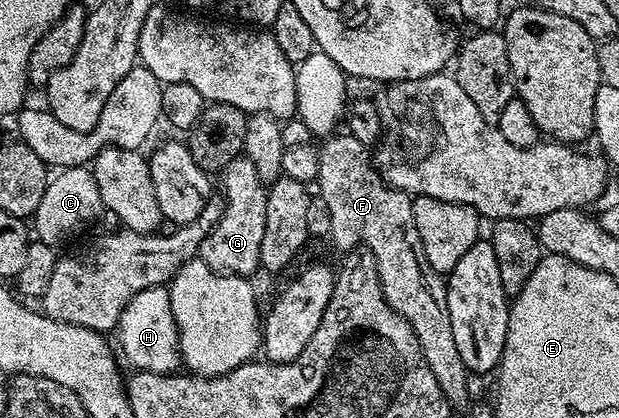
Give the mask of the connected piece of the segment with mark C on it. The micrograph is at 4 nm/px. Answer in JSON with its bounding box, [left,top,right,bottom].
[32,166,104,247]

